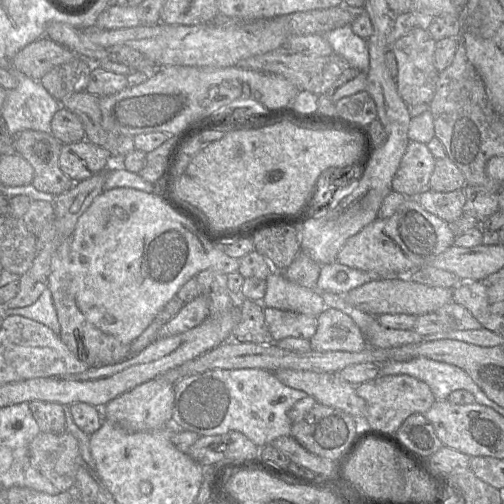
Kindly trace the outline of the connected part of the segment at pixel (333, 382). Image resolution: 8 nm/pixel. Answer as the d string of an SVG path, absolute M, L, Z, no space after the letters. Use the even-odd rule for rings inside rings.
M278 369L276 377L286 386L302 390L312 396L318 403L340 409L353 416L364 425L366 402L356 392L356 386L343 380L337 373L311 370Z

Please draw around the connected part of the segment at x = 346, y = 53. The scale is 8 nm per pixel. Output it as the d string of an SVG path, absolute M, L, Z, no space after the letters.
M352 24L322 34L332 47L333 53L343 57L351 66L368 74L370 57L367 40L354 34Z

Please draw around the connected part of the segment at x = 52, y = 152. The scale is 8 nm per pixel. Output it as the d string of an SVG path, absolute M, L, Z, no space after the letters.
M26 129L12 137L11 150L24 157L32 166L34 176L31 184L38 190L55 196L69 190L74 182L59 167L59 156L63 143L52 134Z

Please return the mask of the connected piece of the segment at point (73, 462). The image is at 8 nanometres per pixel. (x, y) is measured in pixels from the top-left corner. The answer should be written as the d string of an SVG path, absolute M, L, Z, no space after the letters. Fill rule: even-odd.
M68 431L60 434L40 432L29 445L29 461L60 493L65 492L74 485L77 469L81 465L78 442Z

